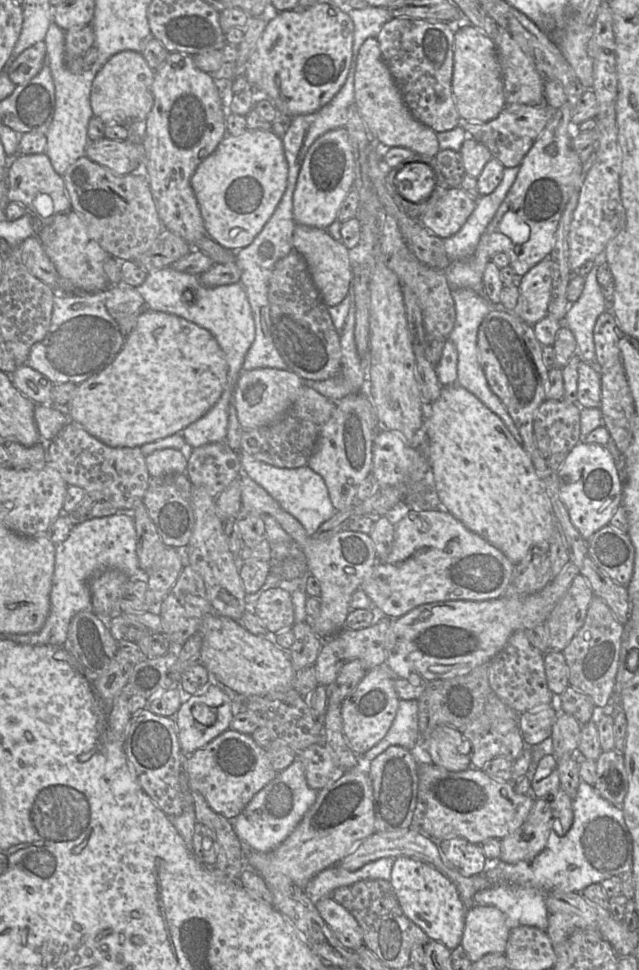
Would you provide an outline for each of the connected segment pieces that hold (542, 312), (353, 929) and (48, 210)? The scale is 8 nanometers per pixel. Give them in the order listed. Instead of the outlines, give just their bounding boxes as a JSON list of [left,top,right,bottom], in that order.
[[513,259,552,325],[315,897,365,950],[7,153,71,226]]

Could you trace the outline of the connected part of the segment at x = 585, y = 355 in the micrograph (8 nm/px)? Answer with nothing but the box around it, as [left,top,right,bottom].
[562,265,606,378]

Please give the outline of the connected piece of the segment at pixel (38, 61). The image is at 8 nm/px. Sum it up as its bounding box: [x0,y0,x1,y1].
[7,41,46,85]

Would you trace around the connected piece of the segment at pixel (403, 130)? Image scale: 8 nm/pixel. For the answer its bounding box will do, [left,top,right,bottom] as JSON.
[354,37,439,157]

